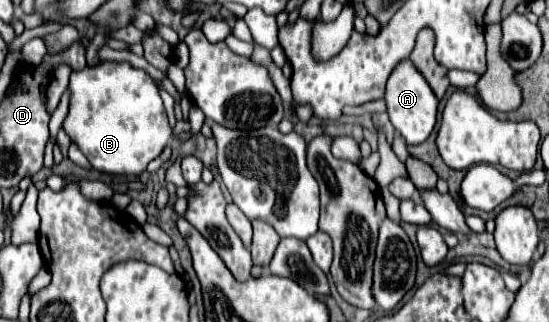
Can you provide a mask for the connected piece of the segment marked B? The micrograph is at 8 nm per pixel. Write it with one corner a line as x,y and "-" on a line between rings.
103,62
95,68
87,66
71,72
69,90
71,104
63,128
97,170
141,174
173,138
159,90
143,70
135,70
125,62

